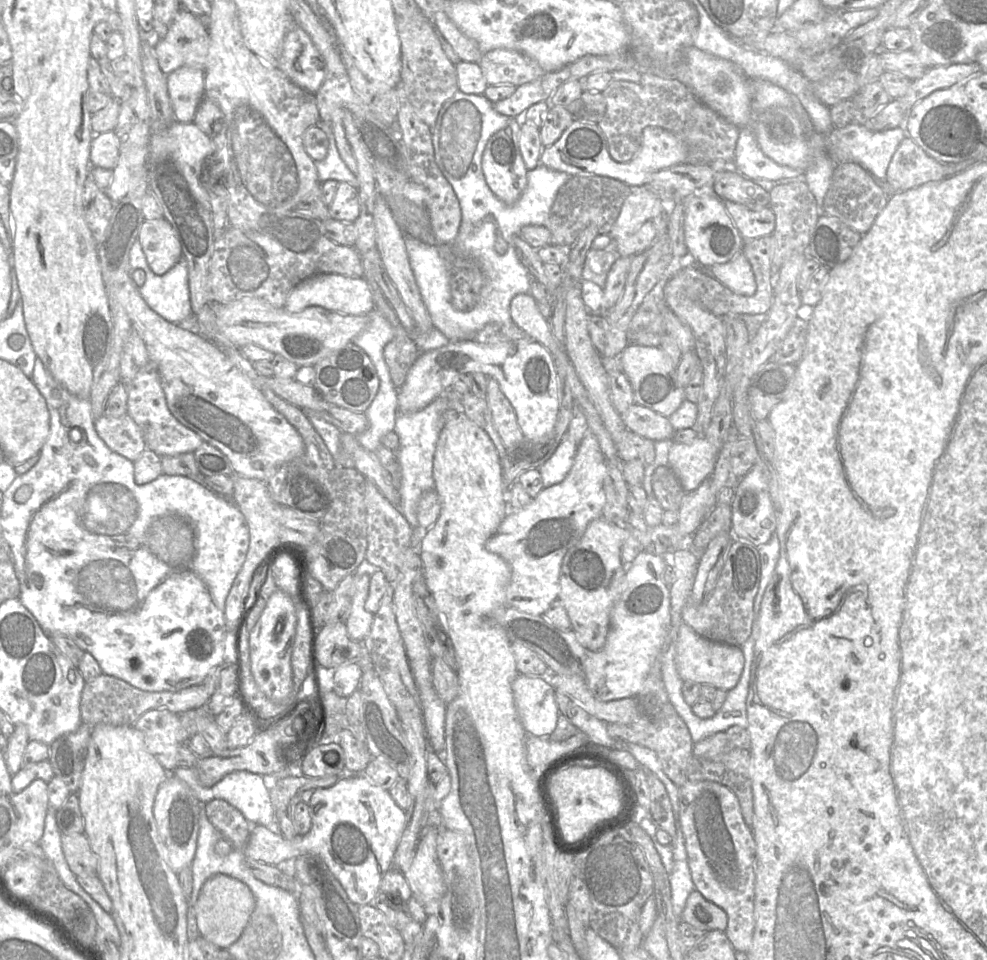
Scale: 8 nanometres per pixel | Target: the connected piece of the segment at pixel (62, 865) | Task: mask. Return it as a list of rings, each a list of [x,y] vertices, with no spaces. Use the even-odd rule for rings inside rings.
[[[48,808],[45,817],[43,835],[39,841],[39,846],[42,849],[45,857],[55,868],[59,878],[64,886],[80,896],[85,901],[91,901],[93,896],[87,894],[77,881],[77,877],[70,870],[61,846],[61,834],[57,828],[55,813],[57,810]]]

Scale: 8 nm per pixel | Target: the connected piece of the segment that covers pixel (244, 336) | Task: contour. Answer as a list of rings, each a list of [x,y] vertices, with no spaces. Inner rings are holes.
[[[246,297],[226,304],[208,303],[201,311],[178,325],[206,337],[221,348],[239,349],[246,345],[257,345],[300,367],[315,365],[320,359],[343,348],[365,329],[369,320],[368,315],[334,312],[321,306],[311,306],[299,312],[289,312],[282,307],[275,308],[262,299]]]

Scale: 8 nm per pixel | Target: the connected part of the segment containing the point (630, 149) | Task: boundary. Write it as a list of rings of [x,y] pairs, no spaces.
[[[698,100],[691,111],[690,131],[682,138],[660,127],[646,127],[642,133],[642,141],[631,136],[607,135],[597,122],[574,121],[552,145],[544,148],[540,165],[550,169],[573,175],[599,175],[617,179],[630,187],[644,186],[649,181],[649,176],[656,171],[679,164],[697,163],[709,164],[715,160],[733,162],[735,148],[741,128],[730,123],[718,113]]]

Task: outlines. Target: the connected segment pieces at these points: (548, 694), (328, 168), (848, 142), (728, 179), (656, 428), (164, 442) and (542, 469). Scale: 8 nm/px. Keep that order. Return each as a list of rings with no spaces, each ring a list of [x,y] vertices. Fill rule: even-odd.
[[[518,674],[512,691],[519,720],[527,735],[549,737],[560,716],[554,688],[540,676]]]
[[[319,121],[317,123],[327,134],[329,147],[326,156],[322,160],[315,161],[319,180],[336,180],[338,182],[349,182],[357,186],[355,174],[347,167],[338,152],[333,135],[331,122]]]
[[[851,122],[828,133],[827,152],[836,164],[853,162],[866,169],[878,182],[885,182],[889,163],[901,141],[907,137],[904,126],[885,131],[872,131],[866,126]]]
[[[735,170],[718,171],[711,192],[724,201],[731,201],[751,209],[769,207],[768,189]]]
[[[638,404],[623,414],[625,428],[654,442],[671,439],[675,430],[669,418]]]
[[[141,370],[127,388],[127,415],[143,429],[147,449],[159,456],[193,453],[203,443],[194,431],[181,424],[169,411],[159,374],[155,370]]]
[[[563,440],[554,454],[538,468],[544,487],[559,484],[568,475],[577,452],[578,443]]]

